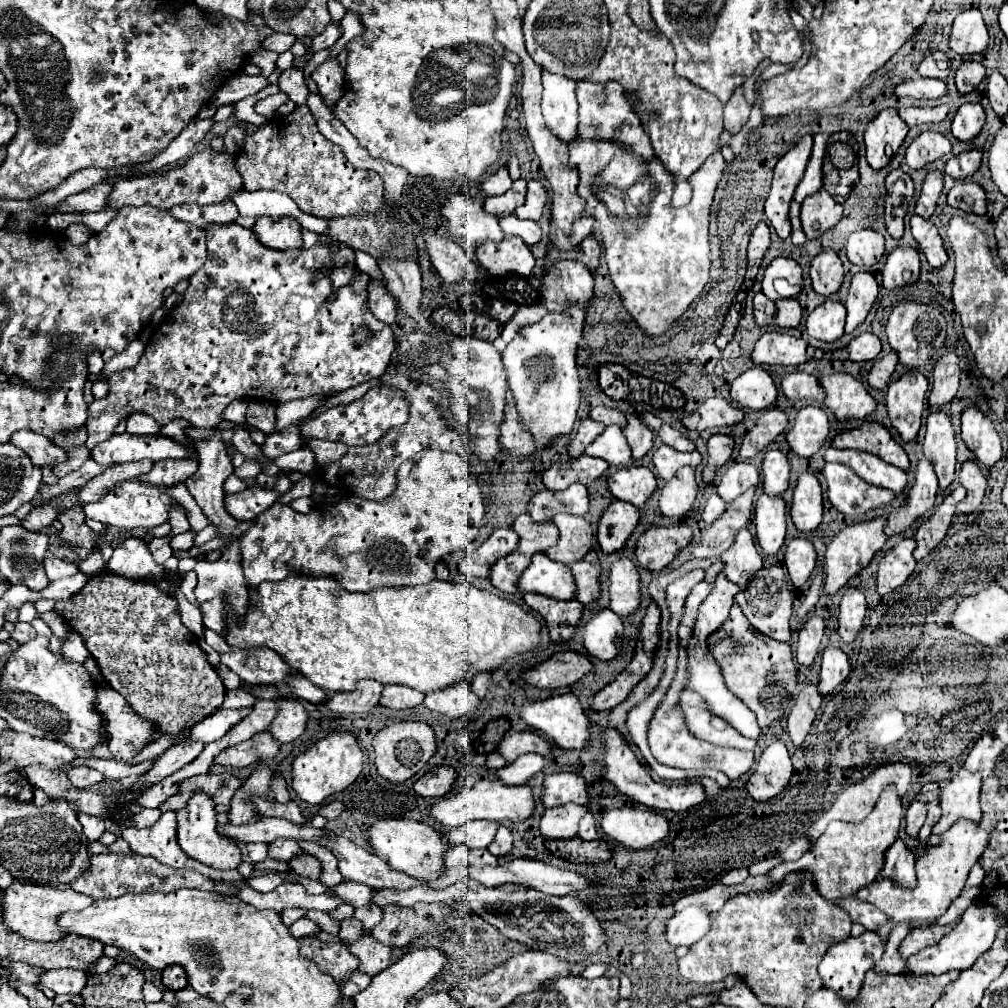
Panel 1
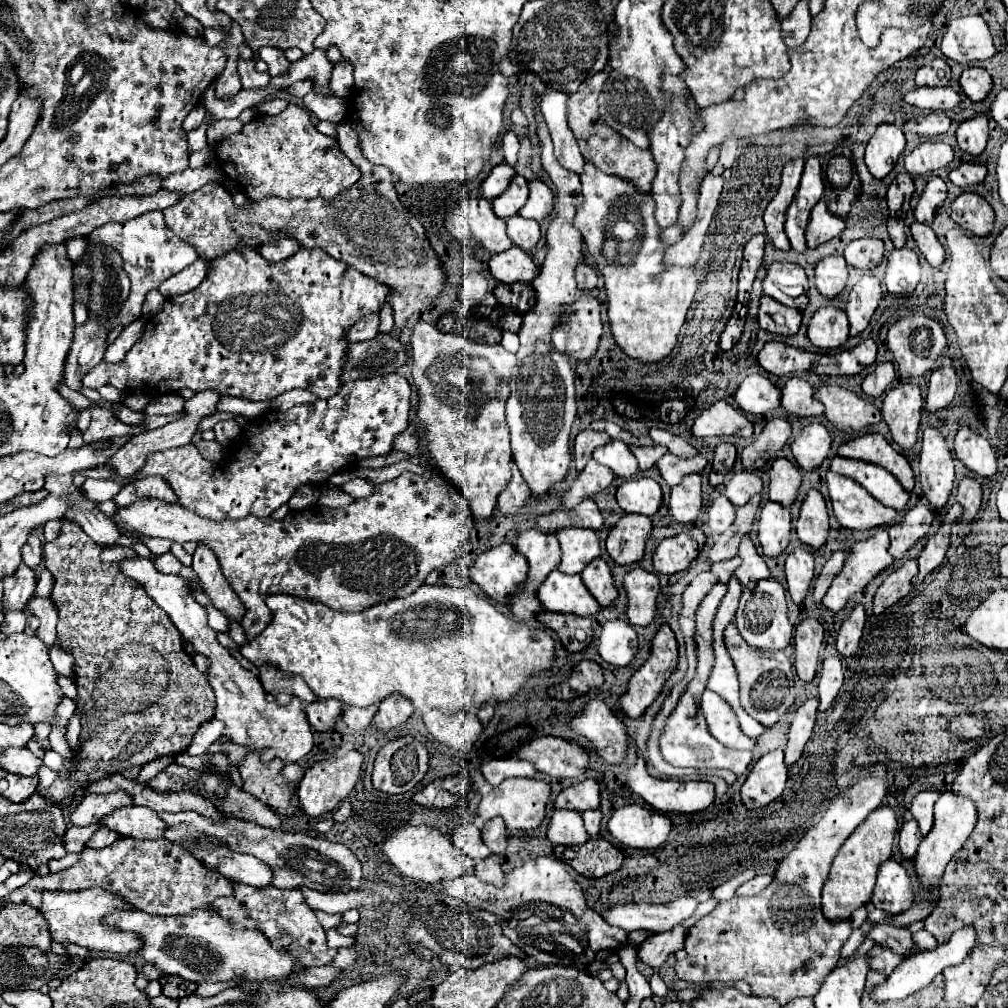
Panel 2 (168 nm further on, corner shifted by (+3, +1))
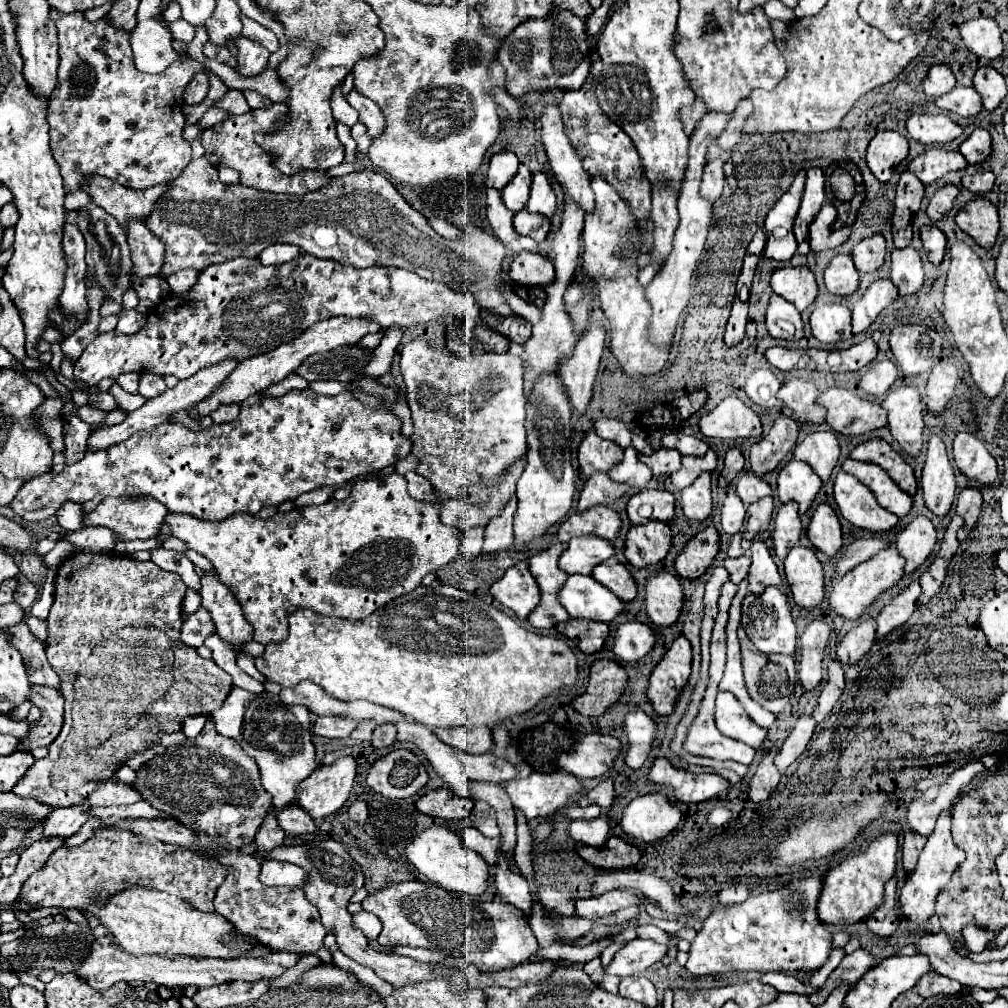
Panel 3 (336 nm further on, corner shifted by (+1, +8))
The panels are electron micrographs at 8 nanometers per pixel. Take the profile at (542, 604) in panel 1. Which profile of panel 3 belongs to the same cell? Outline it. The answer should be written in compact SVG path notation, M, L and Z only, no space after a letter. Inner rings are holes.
M570 618L568 622L558 622L556 630L570 640L576 640L574 644L584 652L592 654L598 652L608 638L608 624L604 622L592 622L584 618Z

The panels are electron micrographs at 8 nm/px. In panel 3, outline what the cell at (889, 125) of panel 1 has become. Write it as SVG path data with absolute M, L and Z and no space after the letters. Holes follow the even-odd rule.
M882 130L870 140L866 162L880 182L888 182L892 178L894 168L906 156L908 156L906 136L896 130Z

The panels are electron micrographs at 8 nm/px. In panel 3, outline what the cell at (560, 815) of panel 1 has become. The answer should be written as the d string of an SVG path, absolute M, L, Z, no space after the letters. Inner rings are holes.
M598 816L592 820L570 820L568 832L576 842L588 846L602 846L610 834L610 826L606 816Z

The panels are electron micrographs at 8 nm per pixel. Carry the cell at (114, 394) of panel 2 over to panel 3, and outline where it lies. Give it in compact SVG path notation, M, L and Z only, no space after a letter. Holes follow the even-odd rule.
M116 382L112 384L112 388L110 388L108 392L114 396L116 404L118 404L122 410L126 410L126 412L134 412L134 410L138 410L140 406L146 404L146 398L144 398L144 396L140 396L140 394L130 394L130 392L126 392L124 388L120 388Z

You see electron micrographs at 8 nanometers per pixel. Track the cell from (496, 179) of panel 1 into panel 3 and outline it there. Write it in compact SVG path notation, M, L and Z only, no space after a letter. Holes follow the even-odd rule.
M514 152L494 154L492 160L490 160L490 168L488 168L488 176L486 176L486 186L502 190L510 182L510 178L514 178L518 166L520 166L520 162L518 162Z

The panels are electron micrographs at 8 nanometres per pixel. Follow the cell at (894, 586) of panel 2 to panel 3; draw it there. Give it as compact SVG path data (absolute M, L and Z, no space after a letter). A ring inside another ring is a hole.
M912 580L908 588L904 588L898 596L890 600L888 606L882 608L882 612L876 618L876 624L878 624L876 634L884 638L888 632L904 626L916 608L918 596L920 596L920 584L918 580Z

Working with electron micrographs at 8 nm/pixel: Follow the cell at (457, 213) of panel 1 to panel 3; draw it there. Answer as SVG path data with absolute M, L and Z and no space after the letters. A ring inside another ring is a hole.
M488 188L486 190L486 216L488 216L488 222L496 234L498 240L502 240L504 244L510 244L512 240L518 240L520 236L516 234L514 226L512 226L512 216L514 212L510 212L502 198L500 198L500 192L494 190L494 188Z

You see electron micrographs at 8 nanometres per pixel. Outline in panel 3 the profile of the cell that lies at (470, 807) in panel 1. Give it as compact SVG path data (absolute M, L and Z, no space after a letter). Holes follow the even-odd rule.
M532 772L528 778L514 778L506 784L514 808L528 820L552 816L558 808L570 802L574 792L580 792L582 784L568 772Z

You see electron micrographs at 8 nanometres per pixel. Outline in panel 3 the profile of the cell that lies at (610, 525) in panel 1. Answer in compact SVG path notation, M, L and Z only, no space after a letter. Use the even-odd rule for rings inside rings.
M646 522L644 526L632 526L626 534L624 556L636 568L646 568L660 562L672 542L672 532L664 522Z

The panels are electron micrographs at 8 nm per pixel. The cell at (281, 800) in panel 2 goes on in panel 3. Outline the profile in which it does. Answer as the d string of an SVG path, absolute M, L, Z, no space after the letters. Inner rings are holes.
M298 804L288 806L288 810L274 810L274 816L276 816L278 824L282 826L282 830L286 830L286 834L290 834L290 836L316 832L314 820Z

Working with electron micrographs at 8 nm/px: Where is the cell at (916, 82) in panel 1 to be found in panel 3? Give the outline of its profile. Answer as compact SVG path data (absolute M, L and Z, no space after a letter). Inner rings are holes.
M956 86L948 94L942 94L940 98L934 98L932 102L944 112L956 112L966 118L976 116L982 110L978 92L974 88L966 88L966 86Z

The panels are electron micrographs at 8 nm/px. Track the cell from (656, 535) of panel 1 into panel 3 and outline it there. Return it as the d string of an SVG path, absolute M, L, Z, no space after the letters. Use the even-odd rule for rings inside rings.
M712 526L698 532L696 536L692 536L686 542L686 546L682 548L682 552L678 554L678 558L674 560L674 568L676 568L678 576L698 578L710 566L718 548L720 548L718 532Z

